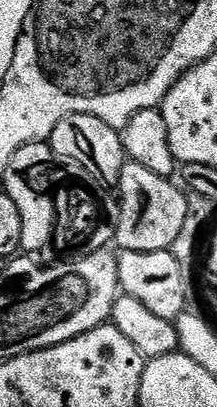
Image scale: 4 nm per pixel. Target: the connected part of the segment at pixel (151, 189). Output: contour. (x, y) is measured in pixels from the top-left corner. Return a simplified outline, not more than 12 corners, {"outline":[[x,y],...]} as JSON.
{"outline":[[130,161],[119,250],[173,250],[192,216],[171,178]]}

